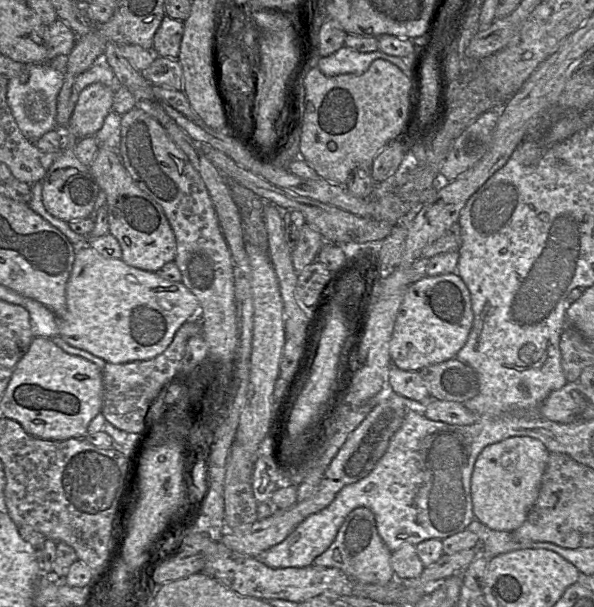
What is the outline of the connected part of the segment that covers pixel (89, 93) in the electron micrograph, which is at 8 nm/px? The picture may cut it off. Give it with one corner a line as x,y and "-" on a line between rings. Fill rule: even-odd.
93,83
80,92
68,123
68,130
75,138
95,136
105,118
112,111
114,89
102,83

